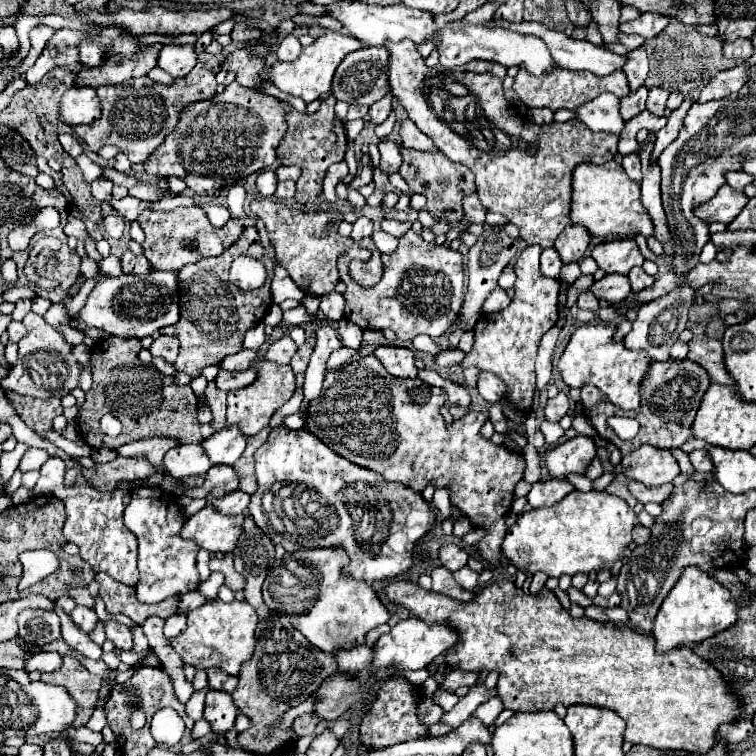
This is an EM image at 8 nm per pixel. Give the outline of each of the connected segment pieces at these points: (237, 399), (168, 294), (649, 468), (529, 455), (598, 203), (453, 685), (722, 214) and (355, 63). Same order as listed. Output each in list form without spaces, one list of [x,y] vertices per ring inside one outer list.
[[[260,358],[254,362],[254,368],[258,370],[258,378],[254,384],[250,384],[248,388],[242,388],[242,390],[228,392],[228,412],[226,412],[228,426],[226,428],[238,426],[244,436],[252,436],[258,430],[262,430],[264,426],[268,426],[270,418],[276,414],[276,410],[286,400],[290,400],[296,390],[296,380],[294,380],[290,366],[278,366],[274,362]]]
[[[82,256],[82,270],[86,278],[100,278],[94,286],[86,306],[74,318],[78,322],[86,322],[88,326],[102,328],[120,338],[144,338],[152,332],[172,326],[180,320],[180,292],[176,272],[152,272],[146,278],[138,278],[134,274],[122,274],[118,278],[102,278],[96,262],[88,256]]]
[[[642,446],[640,450],[626,454],[622,458],[622,468],[628,478],[650,488],[672,482],[680,474],[678,462],[672,452],[656,446]]]
[[[528,442],[528,446],[522,448],[522,456],[526,460],[524,480],[526,482],[538,482],[540,476],[542,476],[542,458],[540,458],[540,452],[534,448],[532,442]]]
[[[610,160],[602,166],[598,164],[580,164],[574,170],[572,180],[572,224],[586,226],[592,236],[614,240],[614,238],[634,238],[636,234],[652,236],[652,220],[640,202],[640,188],[634,180],[628,178],[622,164]]]
[[[452,670],[446,674],[444,684],[438,690],[446,690],[446,692],[454,692],[458,686],[474,686],[478,684],[478,676],[476,672],[464,672],[464,670]]]
[[[724,184],[716,192],[716,196],[710,198],[704,206],[698,206],[694,214],[708,224],[712,222],[730,224],[746,204],[748,204],[748,196],[742,190],[732,190],[728,184]]]
[[[384,46],[362,48],[362,50],[356,50],[356,52],[348,54],[340,62],[340,66],[334,74],[332,94],[336,96],[336,100],[342,100],[346,104],[372,106],[382,96],[386,96],[386,92],[390,92],[390,86],[388,86],[388,50]]]

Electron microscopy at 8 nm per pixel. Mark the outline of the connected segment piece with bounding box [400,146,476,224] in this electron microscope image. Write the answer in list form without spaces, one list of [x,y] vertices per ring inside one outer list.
[[[400,146],[400,154],[404,158],[402,166],[400,166],[400,176],[408,182],[408,186],[416,192],[416,194],[424,194],[428,198],[426,202],[426,210],[446,222],[460,222],[462,220],[462,200],[464,196],[472,194],[472,190],[476,190],[474,186],[474,174],[464,166],[464,164],[454,164],[450,162],[442,152],[420,152],[414,148],[406,148]]]

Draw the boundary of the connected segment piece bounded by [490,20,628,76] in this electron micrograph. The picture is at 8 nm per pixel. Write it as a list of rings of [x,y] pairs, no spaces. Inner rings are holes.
[[[492,20],[490,24],[492,24],[492,26],[506,28],[506,30],[520,32],[520,34],[532,34],[532,36],[542,38],[542,40],[546,42],[548,50],[552,52],[554,60],[558,62],[558,66],[562,66],[562,68],[566,68],[566,70],[590,70],[590,72],[594,72],[596,76],[608,76],[608,74],[616,72],[616,70],[622,70],[622,66],[624,66],[626,60],[628,60],[626,56],[614,54],[614,52],[610,52],[610,50],[606,50],[606,48],[602,48],[602,46],[594,46],[594,44],[590,44],[590,42],[586,42],[586,40],[574,40],[574,38],[566,36],[564,32],[548,30],[544,24],[538,24],[538,22],[520,22],[520,24],[512,22],[512,24],[510,24],[510,22],[504,22],[504,20]]]

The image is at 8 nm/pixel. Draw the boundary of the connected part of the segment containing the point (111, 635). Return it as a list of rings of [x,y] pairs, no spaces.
[[[110,620],[110,622],[106,622],[106,624],[104,624],[104,628],[106,628],[106,636],[108,636],[108,640],[112,640],[116,648],[126,650],[126,652],[130,652],[130,650],[134,648],[132,632],[130,632],[130,628],[128,628],[128,626],[124,626],[124,624],[120,624],[120,622]]]

